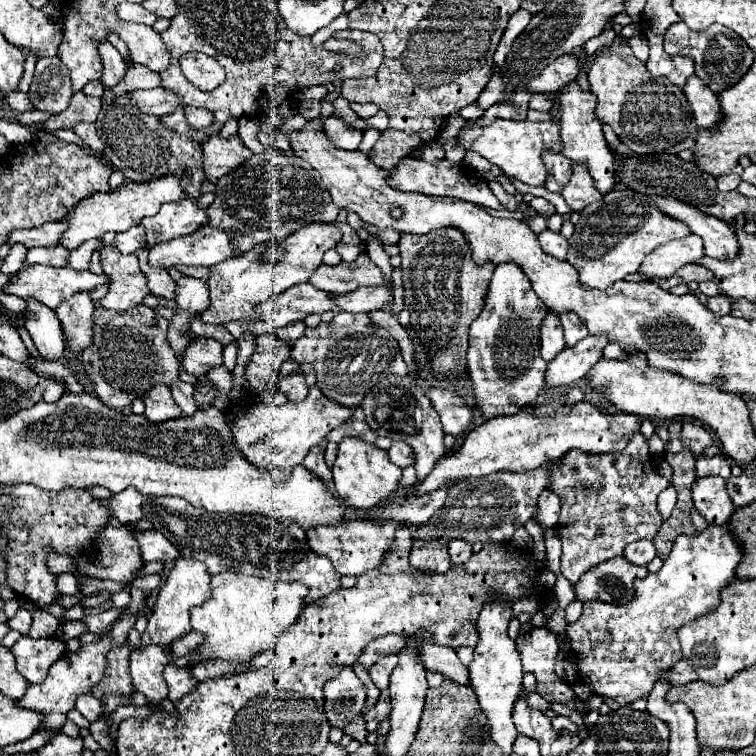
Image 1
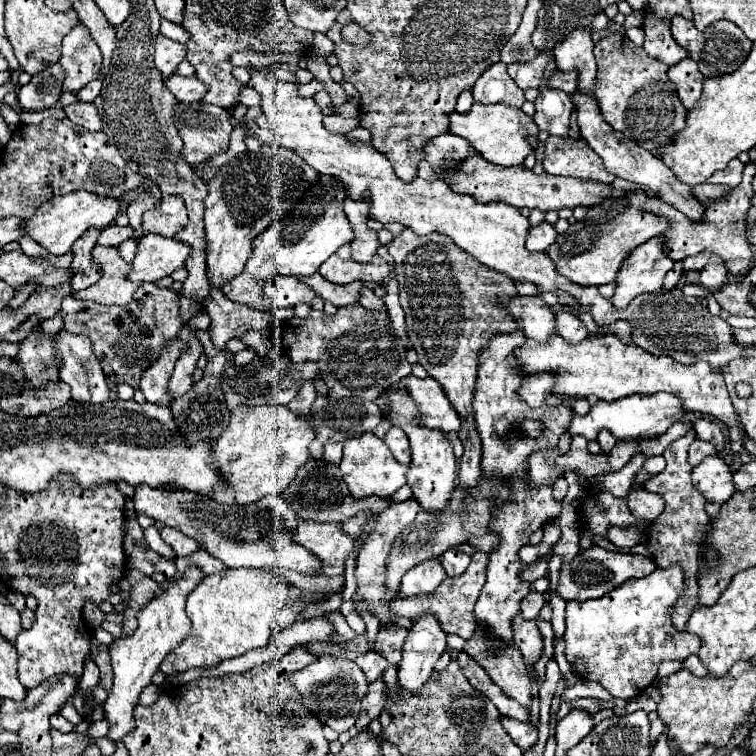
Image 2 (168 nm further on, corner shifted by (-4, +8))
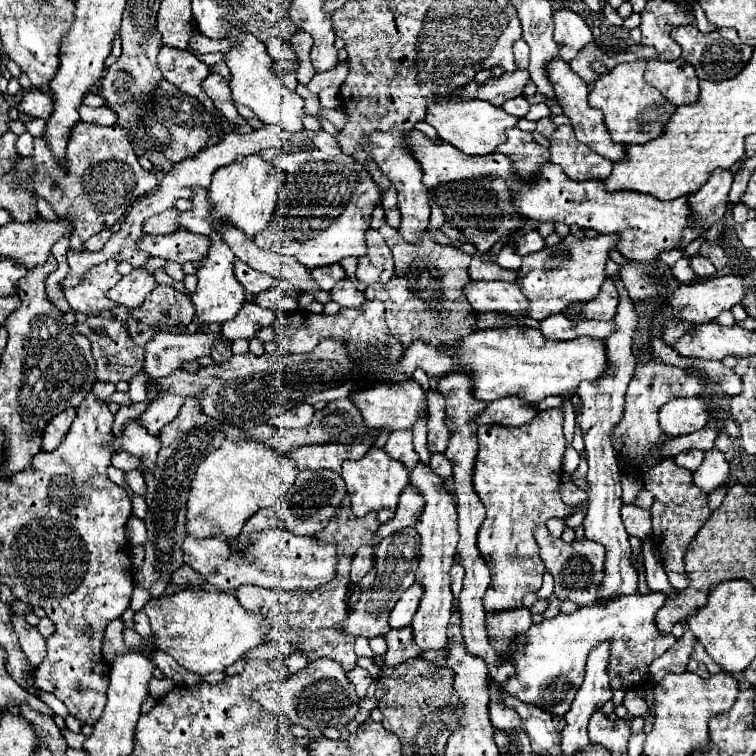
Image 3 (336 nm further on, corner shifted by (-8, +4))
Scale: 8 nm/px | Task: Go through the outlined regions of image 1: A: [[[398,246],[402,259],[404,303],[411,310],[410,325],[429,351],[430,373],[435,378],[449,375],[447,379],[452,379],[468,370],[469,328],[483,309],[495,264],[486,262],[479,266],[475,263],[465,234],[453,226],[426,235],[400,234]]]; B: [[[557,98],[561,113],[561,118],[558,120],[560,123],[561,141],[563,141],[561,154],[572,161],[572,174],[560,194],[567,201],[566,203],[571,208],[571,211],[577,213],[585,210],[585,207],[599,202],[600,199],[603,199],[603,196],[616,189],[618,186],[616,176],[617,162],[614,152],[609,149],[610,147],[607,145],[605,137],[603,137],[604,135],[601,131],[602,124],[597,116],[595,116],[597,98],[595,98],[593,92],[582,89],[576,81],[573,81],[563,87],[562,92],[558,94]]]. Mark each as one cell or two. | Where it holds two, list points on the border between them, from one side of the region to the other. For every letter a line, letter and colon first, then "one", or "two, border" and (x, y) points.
A: one
B: two, border (572, 164), (584, 164), (594, 186), (603, 195)

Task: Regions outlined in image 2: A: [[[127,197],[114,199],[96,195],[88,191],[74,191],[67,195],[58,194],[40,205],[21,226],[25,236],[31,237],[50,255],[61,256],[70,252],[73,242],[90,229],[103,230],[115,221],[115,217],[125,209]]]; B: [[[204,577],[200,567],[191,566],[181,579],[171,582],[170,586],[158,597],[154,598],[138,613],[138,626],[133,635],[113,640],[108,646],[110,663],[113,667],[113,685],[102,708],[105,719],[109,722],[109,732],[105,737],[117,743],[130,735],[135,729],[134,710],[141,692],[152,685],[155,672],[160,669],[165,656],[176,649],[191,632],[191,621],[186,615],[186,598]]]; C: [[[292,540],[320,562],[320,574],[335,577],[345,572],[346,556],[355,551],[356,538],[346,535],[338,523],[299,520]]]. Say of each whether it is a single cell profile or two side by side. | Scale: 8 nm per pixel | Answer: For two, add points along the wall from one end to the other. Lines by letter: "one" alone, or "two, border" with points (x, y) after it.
A: one
B: one
C: one

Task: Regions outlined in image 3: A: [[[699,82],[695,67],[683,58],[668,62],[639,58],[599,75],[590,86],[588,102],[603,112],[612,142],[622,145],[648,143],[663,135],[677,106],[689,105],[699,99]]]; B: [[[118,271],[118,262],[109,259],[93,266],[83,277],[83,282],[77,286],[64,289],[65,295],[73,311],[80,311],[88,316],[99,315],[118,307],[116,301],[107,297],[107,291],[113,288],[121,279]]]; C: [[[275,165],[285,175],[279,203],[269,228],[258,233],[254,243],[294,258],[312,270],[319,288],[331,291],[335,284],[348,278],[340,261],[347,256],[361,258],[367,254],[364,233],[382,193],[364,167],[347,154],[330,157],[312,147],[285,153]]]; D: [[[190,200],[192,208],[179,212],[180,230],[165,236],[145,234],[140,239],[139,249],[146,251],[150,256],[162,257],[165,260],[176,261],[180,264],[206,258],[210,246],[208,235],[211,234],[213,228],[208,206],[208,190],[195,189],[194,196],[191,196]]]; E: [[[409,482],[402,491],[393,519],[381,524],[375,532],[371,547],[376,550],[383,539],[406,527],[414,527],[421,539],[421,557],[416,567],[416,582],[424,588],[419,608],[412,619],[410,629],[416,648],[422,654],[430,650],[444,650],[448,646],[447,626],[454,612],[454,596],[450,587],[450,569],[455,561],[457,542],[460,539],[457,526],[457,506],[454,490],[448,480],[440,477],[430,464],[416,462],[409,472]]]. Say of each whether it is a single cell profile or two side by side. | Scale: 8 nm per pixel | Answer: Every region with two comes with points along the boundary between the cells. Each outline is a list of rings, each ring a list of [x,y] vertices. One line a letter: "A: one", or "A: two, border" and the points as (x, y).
A: two, border (650, 60), (646, 64), (643, 77), (676, 106)
B: one
C: two, border (339, 263), (333, 262), (330, 265), (318, 266), (312, 270)
D: two, border (181, 229), (188, 229), (207, 236)
E: two, border (409, 484), (423, 500), (422, 510), (414, 526)

